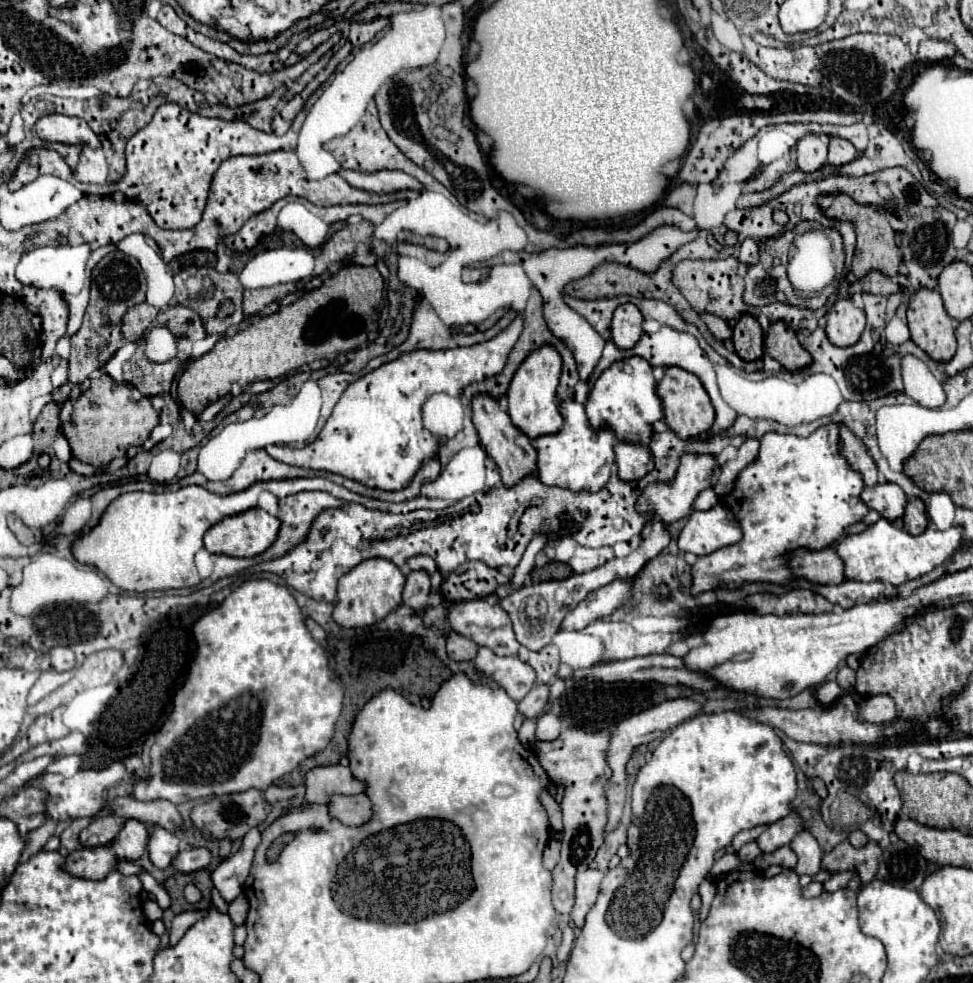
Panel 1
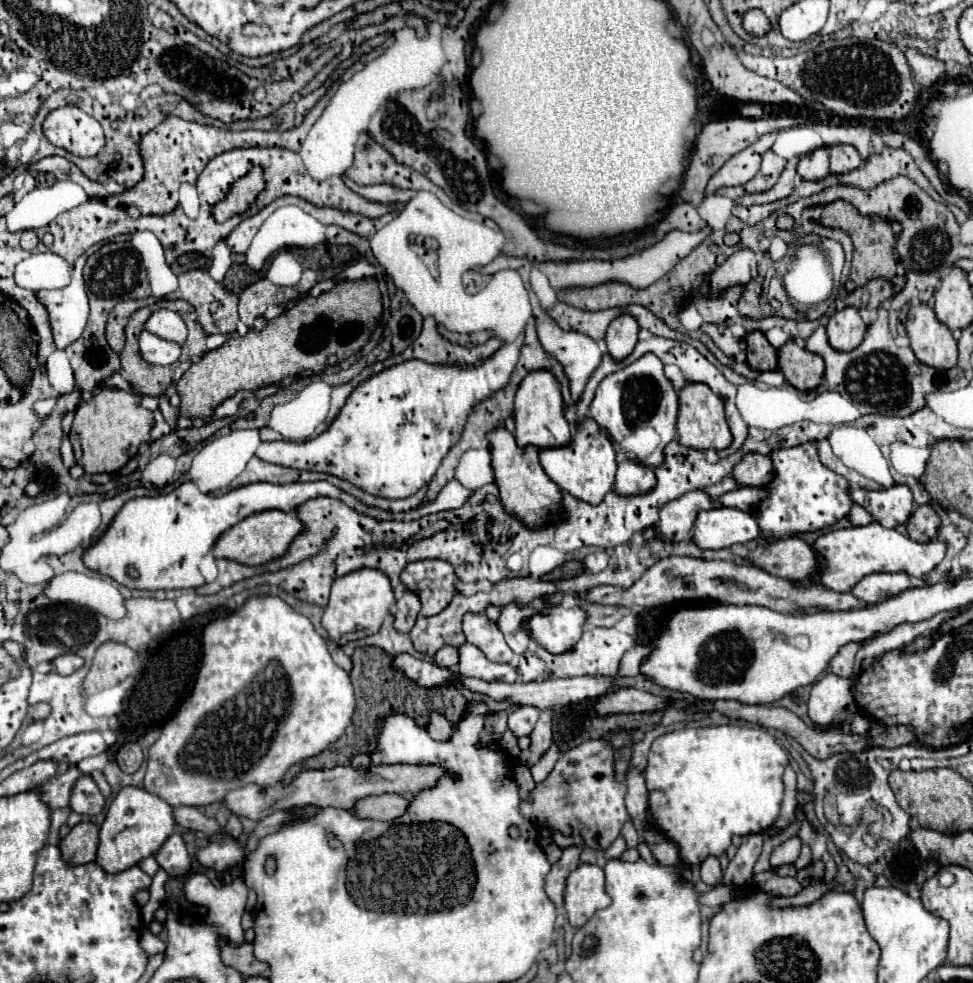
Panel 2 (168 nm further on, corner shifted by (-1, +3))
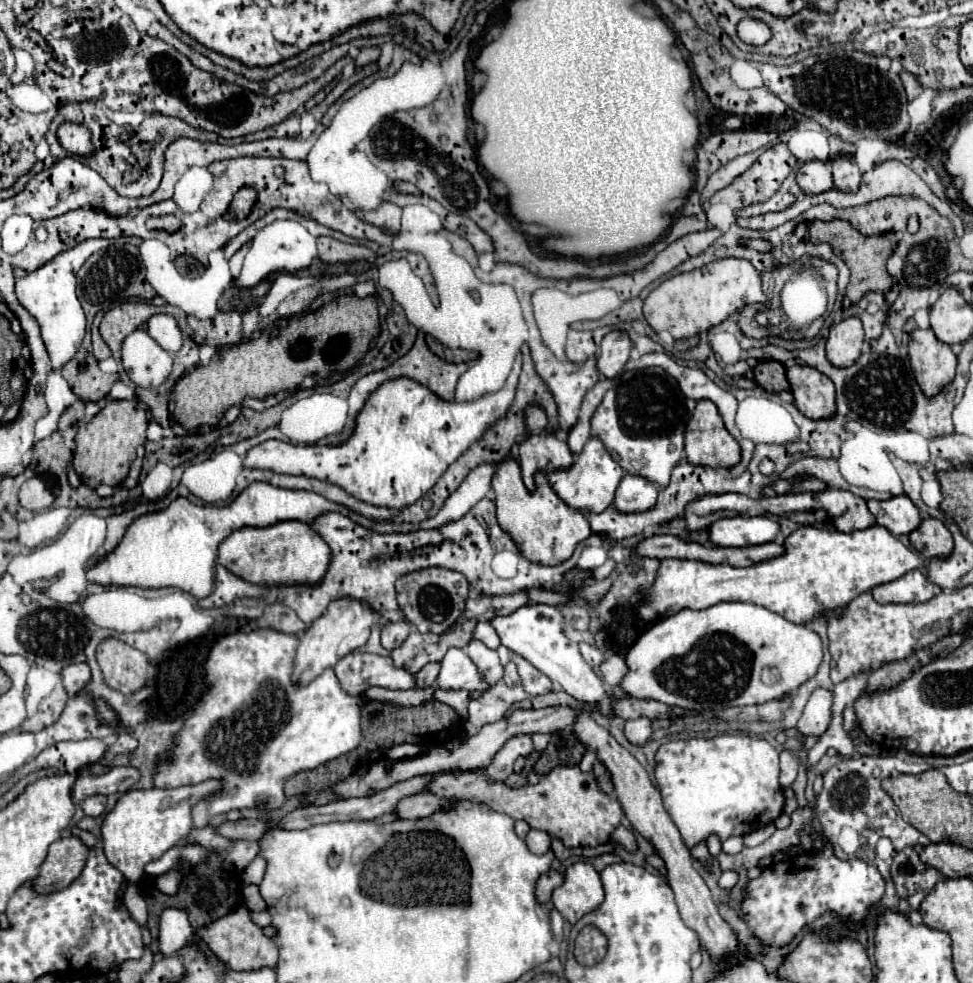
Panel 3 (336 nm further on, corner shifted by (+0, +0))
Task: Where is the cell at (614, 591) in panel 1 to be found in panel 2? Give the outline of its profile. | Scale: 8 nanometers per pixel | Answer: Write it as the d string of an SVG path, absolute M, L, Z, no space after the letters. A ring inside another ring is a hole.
M558 604L546 610L544 614L530 618L526 626L540 646L544 646L554 654L560 654L578 642L586 618L588 614L582 606L562 608Z

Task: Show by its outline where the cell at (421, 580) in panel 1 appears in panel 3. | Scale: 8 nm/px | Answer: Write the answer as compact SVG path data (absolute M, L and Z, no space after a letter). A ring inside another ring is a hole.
M403 619L403 621L395 621L395 623L389 623L381 629L381 645L391 651L395 647L399 647L409 635L409 623Z

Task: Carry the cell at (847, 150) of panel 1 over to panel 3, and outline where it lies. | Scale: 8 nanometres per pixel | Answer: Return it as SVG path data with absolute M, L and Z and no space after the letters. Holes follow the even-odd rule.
M835 159L831 161L833 165L833 181L835 181L835 189L839 191L847 191L853 193L859 189L859 181L861 181L861 171L859 167L849 161L849 159Z

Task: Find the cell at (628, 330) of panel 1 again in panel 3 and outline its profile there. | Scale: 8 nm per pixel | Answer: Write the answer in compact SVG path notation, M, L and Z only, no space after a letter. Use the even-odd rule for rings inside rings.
M611 331L609 335L605 335L597 353L597 371L607 379L617 377L629 359L631 347L633 345L629 337L621 331Z

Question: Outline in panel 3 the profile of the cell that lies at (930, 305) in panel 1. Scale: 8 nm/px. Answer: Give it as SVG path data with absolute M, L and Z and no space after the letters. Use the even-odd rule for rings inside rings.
M915 329L909 341L909 359L917 385L925 397L935 397L955 377L957 357L949 345L939 343L931 329Z

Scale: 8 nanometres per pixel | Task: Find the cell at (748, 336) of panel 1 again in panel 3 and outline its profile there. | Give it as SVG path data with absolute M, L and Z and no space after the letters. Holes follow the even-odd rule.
M765 361L753 369L757 385L761 385L767 393L781 393L789 391L789 383L785 377L785 367L777 361Z

